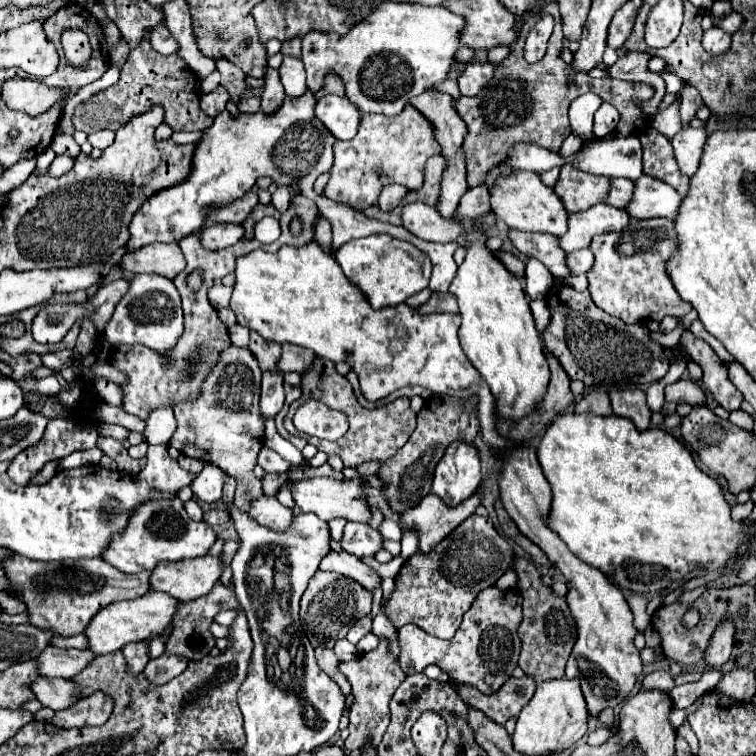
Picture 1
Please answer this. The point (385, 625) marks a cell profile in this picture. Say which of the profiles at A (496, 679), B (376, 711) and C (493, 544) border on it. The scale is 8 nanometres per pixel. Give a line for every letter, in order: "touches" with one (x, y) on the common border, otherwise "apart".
A: touches (398, 643)
B: touches (388, 649)
C: touches (390, 619)

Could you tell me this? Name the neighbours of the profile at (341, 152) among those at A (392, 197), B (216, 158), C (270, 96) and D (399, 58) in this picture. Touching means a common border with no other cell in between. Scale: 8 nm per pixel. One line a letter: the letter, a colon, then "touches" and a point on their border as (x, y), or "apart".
A: touches (390, 184)
B: touches (332, 155)
C: apart
D: touches (386, 114)

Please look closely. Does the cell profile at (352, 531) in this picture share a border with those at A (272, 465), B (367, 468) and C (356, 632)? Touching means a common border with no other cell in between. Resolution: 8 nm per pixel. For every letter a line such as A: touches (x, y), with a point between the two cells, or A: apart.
A: apart
B: apart
C: apart

